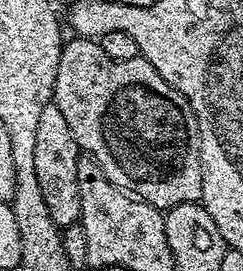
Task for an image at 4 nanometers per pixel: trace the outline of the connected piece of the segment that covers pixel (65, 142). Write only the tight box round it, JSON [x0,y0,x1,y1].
[33,105,81,229]

